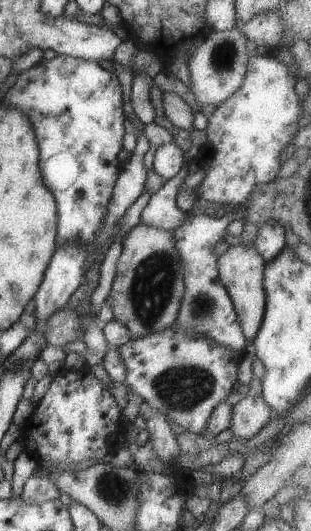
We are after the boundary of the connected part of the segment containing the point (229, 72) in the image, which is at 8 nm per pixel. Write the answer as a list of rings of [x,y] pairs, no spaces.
[[[240,29],[210,31],[195,48],[188,62],[188,71],[191,94],[195,96],[199,109],[205,106],[216,107],[223,100],[227,100],[233,94],[233,90],[239,88],[249,60],[245,40]]]

